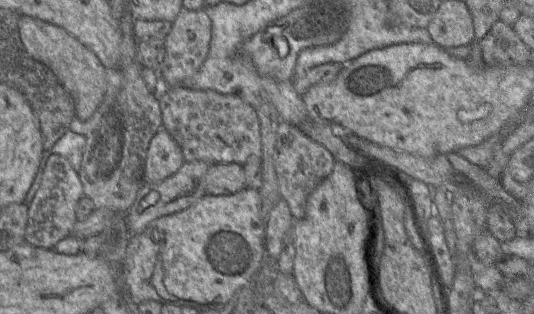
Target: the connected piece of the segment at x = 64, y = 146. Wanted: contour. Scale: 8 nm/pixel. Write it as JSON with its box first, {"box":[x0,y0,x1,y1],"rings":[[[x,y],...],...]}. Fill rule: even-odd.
{"box":[24,130,86,206],"rings":[[[67,130],[50,150],[45,152],[43,151],[43,155],[39,164],[37,174],[24,200],[27,206],[29,206],[29,204],[32,202],[40,186],[43,171],[49,157],[54,154],[64,157],[70,162],[73,169],[78,173],[81,167],[85,144],[86,144],[86,137],[74,133],[70,130]]]}

